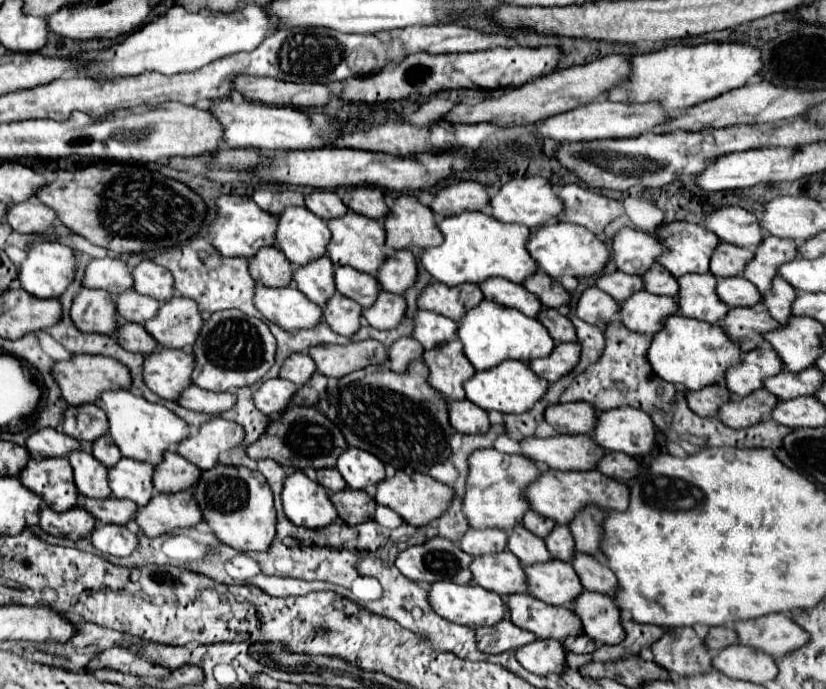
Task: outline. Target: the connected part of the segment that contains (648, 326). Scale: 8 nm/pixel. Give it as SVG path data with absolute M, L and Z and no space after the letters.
M639 290L619 304L619 322L633 332L653 334L661 330L661 324L665 324L665 320L675 312L675 298L655 296L645 290Z

